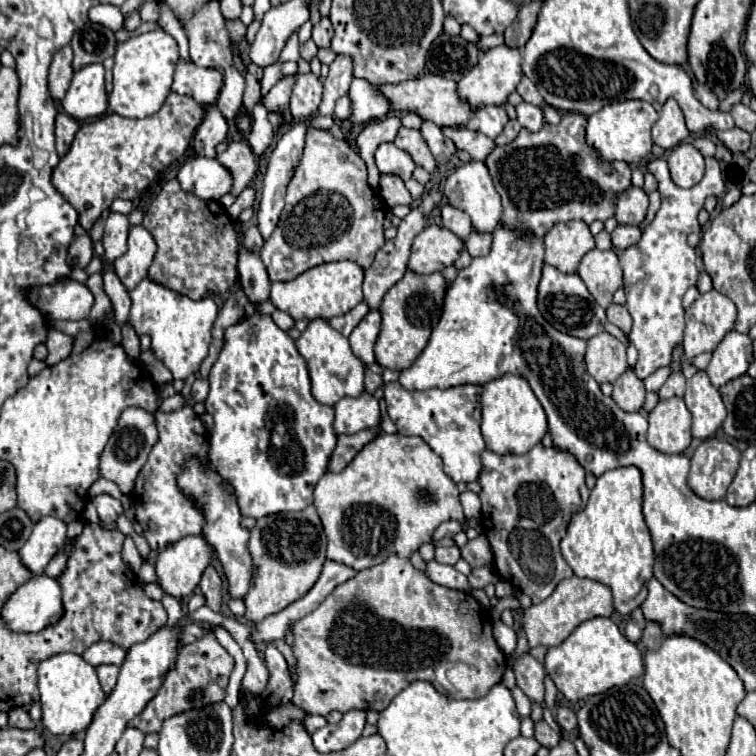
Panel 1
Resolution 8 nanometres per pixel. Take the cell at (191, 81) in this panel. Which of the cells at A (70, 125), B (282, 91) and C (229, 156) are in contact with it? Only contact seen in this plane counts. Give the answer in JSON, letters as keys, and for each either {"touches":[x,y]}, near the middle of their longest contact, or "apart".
{"A":"apart","B":"apart","C":"apart"}

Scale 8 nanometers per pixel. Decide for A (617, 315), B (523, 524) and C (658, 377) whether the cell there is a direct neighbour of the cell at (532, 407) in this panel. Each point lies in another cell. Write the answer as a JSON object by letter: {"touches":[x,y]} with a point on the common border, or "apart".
{"A":"apart","B":{"touches":[511,453]},"C":"apart"}

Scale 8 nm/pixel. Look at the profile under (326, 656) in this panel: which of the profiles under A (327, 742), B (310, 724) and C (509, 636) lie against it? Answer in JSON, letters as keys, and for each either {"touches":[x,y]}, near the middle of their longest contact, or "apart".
{"A":{"touches":[354,708]},"B":{"touches":[315,714]},"C":{"touches":[496,642]}}

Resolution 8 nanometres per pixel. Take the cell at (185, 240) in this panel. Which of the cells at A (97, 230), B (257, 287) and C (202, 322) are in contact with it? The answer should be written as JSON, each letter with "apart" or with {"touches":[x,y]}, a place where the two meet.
{"A":"apart","B":{"touches":[237,262]},"C":{"touches":[177,292]}}

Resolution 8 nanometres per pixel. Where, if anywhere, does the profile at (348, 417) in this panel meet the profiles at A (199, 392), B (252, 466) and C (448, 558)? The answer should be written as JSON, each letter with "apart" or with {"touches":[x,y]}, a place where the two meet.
{"A":"apart","B":{"touches":[333,421]},"C":"apart"}

